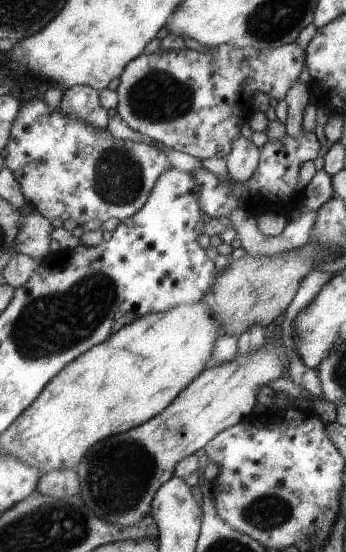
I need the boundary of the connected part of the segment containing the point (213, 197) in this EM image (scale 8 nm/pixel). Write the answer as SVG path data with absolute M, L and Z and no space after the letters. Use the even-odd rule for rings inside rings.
M300 132L296 137L284 135L280 141L266 141L259 150L259 160L249 180L238 183L228 178L224 185L218 181L214 174L208 170L191 173L197 181L199 189L201 210L211 218L227 217L232 211L242 208L248 215L256 217L263 211L275 211L285 215L286 218L292 211L298 210L302 203L302 191L297 184L298 169L304 161L314 159L320 148L314 132Z

